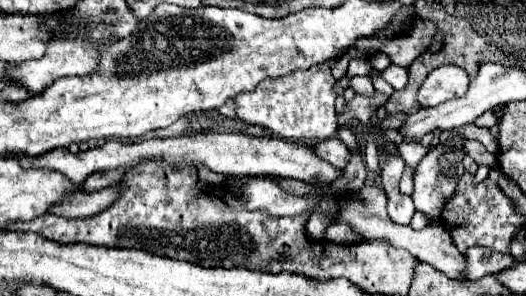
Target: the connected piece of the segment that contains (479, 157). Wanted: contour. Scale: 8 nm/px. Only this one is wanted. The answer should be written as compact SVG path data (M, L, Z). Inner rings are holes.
M465 139L463 145L465 145L465 147L463 147L465 153L471 155L477 165L487 165L487 167L493 167L493 165L495 165L495 155L489 153L479 141L469 141L469 139Z

